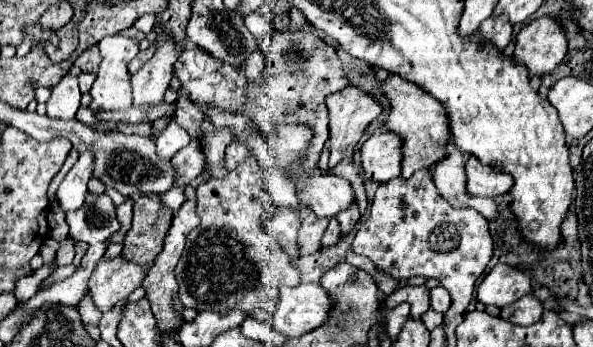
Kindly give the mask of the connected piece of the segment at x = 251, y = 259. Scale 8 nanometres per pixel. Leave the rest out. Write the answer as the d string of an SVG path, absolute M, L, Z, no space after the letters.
M249 152L247 158L235 170L227 172L227 176L211 178L209 182L195 188L197 216L201 222L187 234L187 246L175 268L175 278L179 284L179 300L185 308L193 308L197 312L203 310L221 312L233 308L239 308L243 312L255 312L255 310L275 312L275 306L279 302L279 288L283 284L285 286L301 284L299 270L295 268L295 264L291 264L289 256L265 228L267 216L275 210L273 198L265 188L267 180L253 152Z

